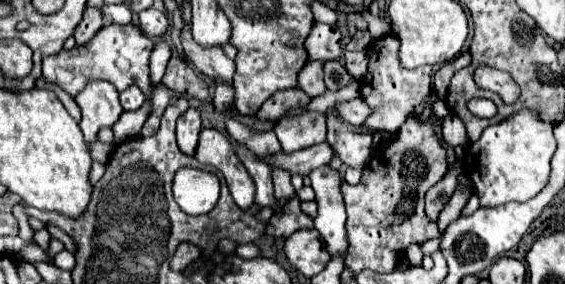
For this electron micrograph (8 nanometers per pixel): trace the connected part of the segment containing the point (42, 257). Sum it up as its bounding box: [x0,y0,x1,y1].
[20,243,54,265]

